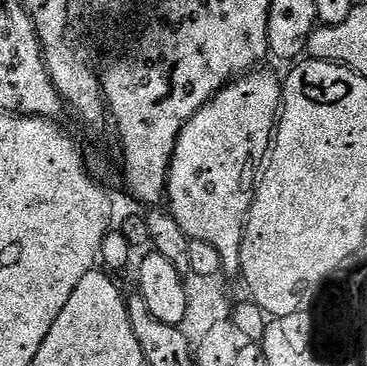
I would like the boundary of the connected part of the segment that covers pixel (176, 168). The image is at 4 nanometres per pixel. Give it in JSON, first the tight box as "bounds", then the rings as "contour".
{"bounds":[166,70,280,256],"contour":[[[251,70],[230,80],[182,127],[174,142],[170,171],[166,175],[168,214],[187,240],[204,241],[219,256],[233,256],[242,239],[242,224],[256,186],[256,172],[267,158],[280,106],[280,83],[266,71]]]}

